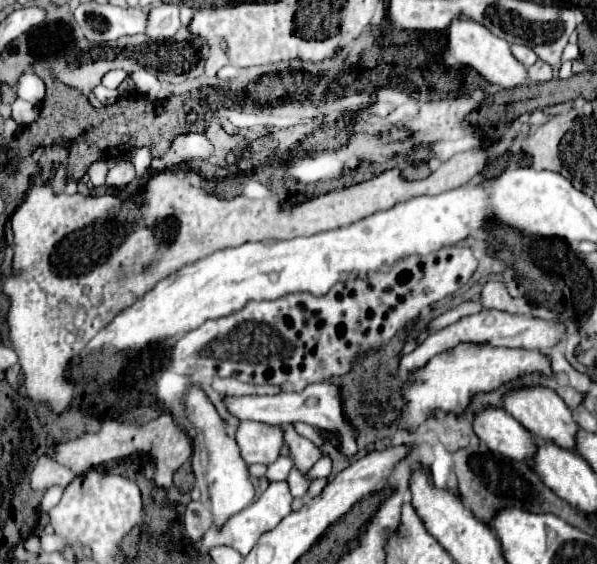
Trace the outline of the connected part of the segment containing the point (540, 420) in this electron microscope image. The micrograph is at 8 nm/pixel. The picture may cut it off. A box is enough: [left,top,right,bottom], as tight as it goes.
[503,386,579,450]

